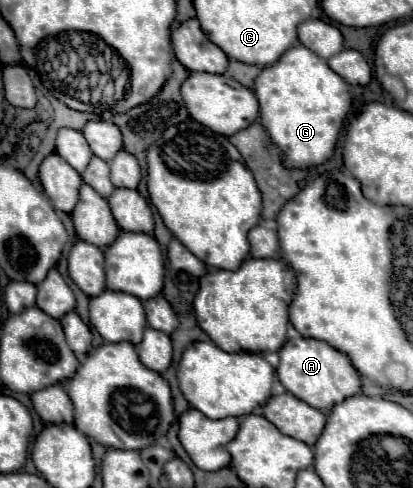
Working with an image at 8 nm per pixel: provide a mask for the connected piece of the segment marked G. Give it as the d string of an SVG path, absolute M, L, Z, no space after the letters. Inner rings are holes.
M298 44L282 54L276 64L266 66L260 72L254 92L258 98L262 124L270 132L272 142L282 150L286 166L308 168L332 158L352 100L346 80L340 78L324 58Z

